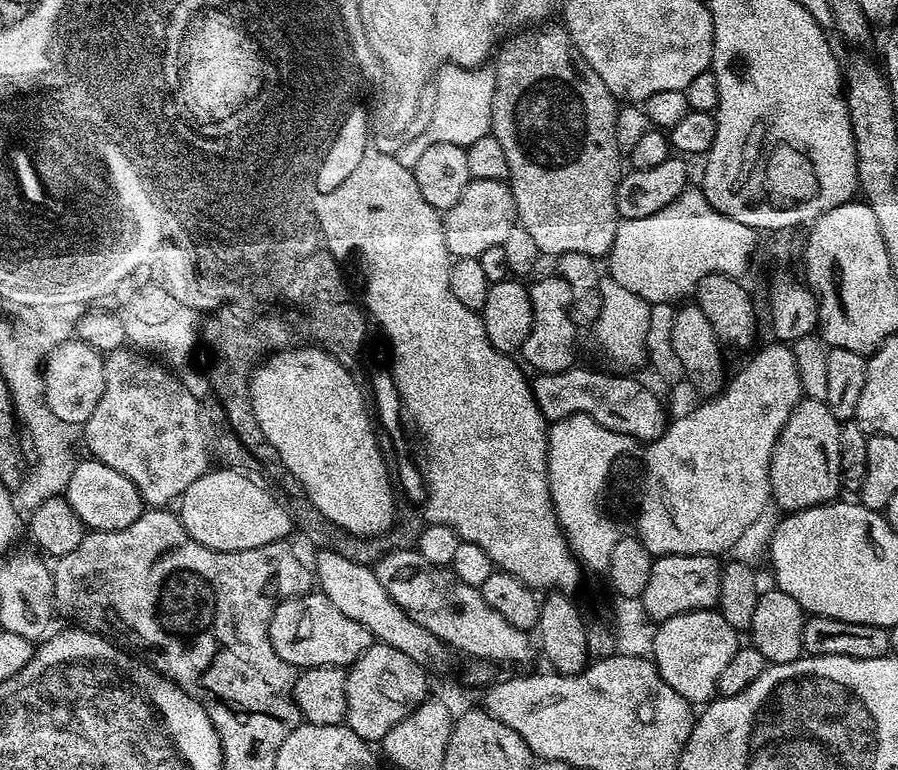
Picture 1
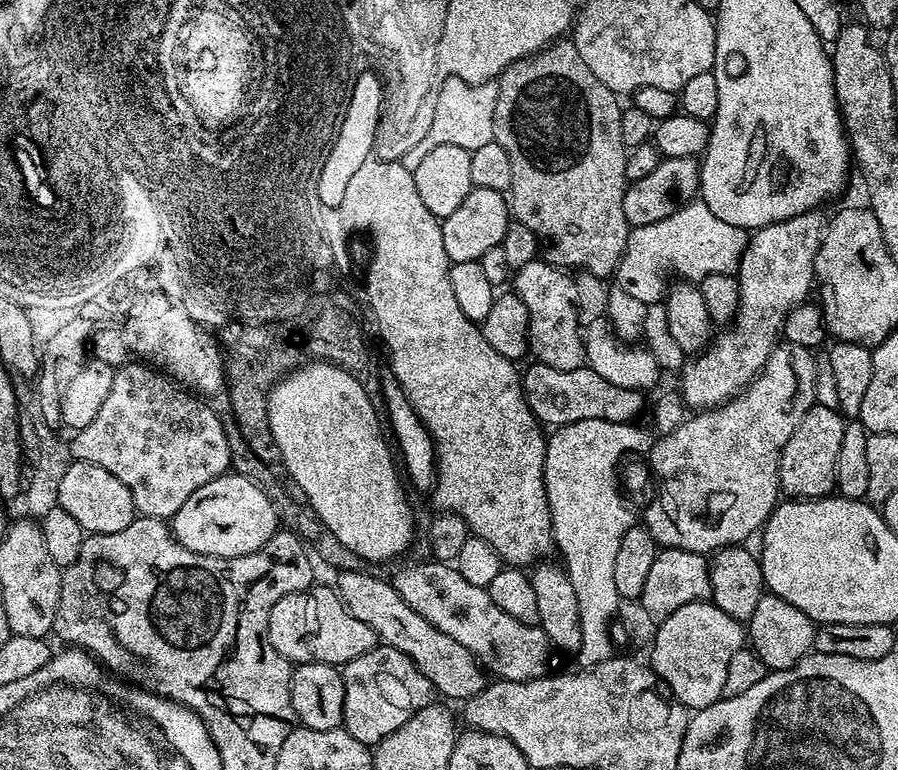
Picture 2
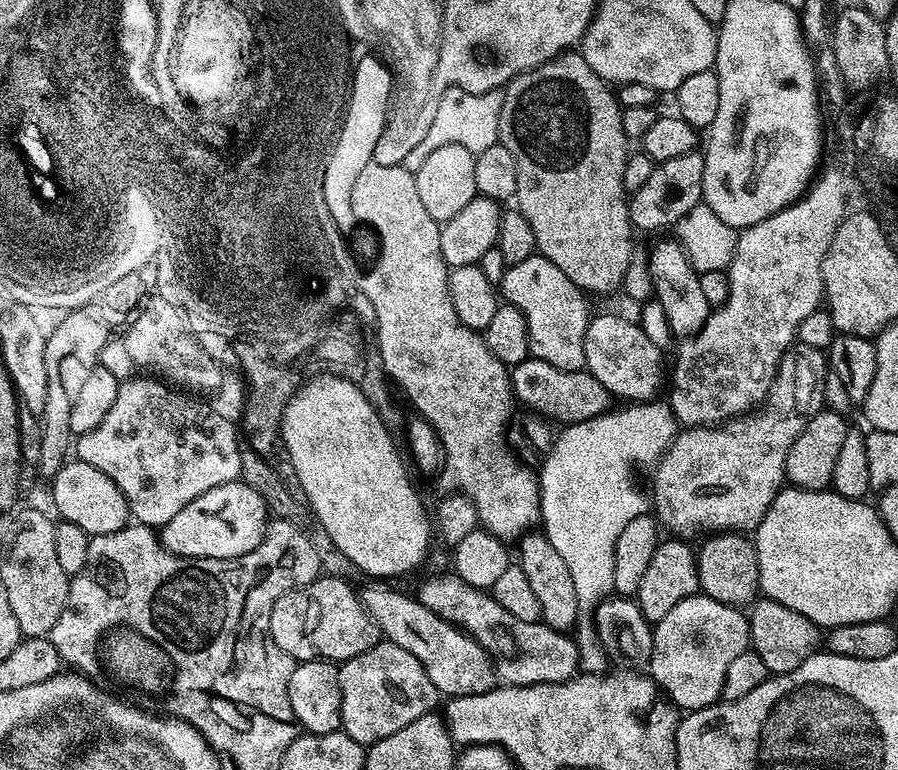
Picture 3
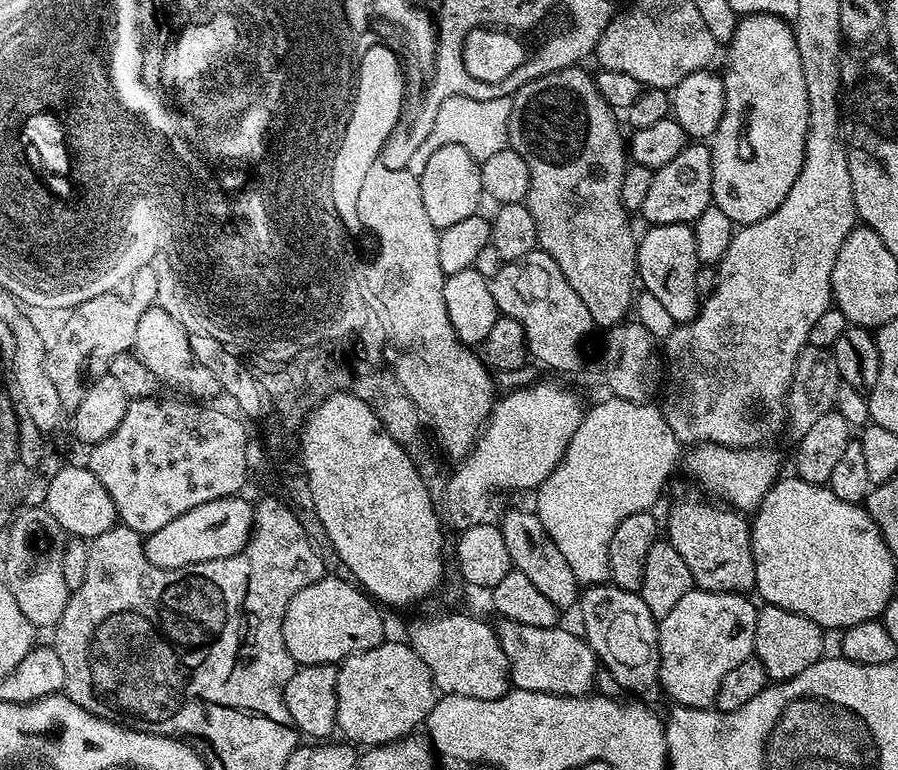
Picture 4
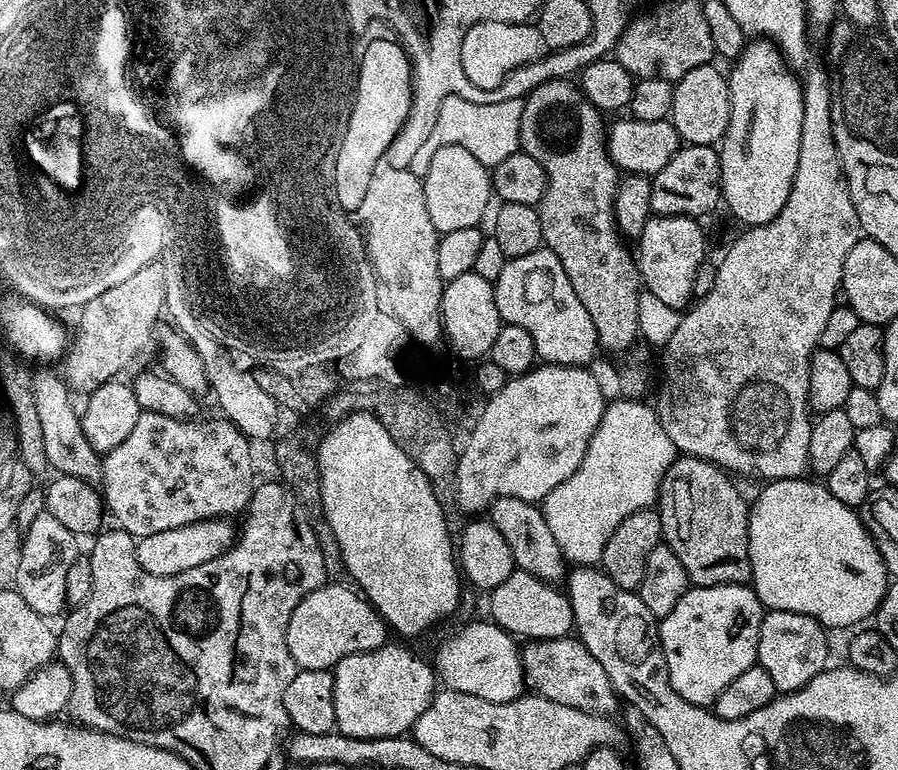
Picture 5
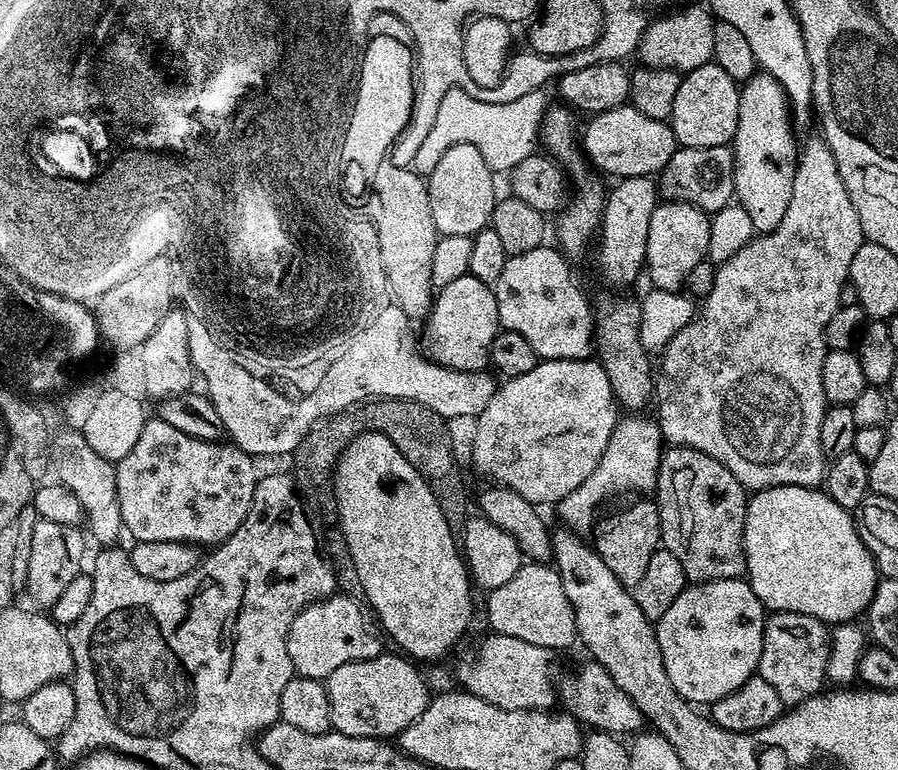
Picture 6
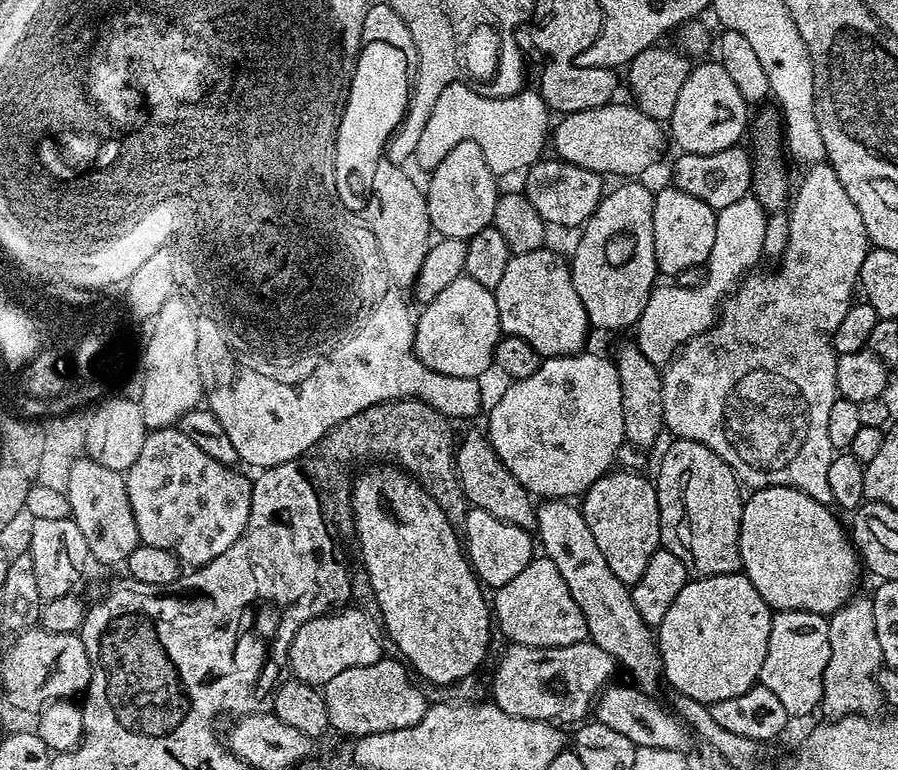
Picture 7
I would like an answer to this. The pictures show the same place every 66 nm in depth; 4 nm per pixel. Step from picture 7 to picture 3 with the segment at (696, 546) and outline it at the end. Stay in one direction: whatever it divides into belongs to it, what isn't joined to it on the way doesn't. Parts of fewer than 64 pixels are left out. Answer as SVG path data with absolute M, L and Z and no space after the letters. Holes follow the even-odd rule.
M717 532L700 542L700 548L698 544L695 549L700 592L723 604L747 609L761 595L755 543L739 532Z

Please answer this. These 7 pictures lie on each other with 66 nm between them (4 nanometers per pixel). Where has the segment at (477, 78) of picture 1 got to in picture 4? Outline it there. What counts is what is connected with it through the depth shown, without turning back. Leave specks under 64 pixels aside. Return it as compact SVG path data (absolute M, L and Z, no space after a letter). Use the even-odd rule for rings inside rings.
M448 96L439 107L435 117L434 130L422 141L422 146L414 150L406 169L410 174L420 177L426 170L426 162L430 162L430 154L442 146L462 146L466 154L470 154L478 162L498 154L498 150L508 147L508 127L510 126L510 110L512 97L502 98L466 98L465 96Z

